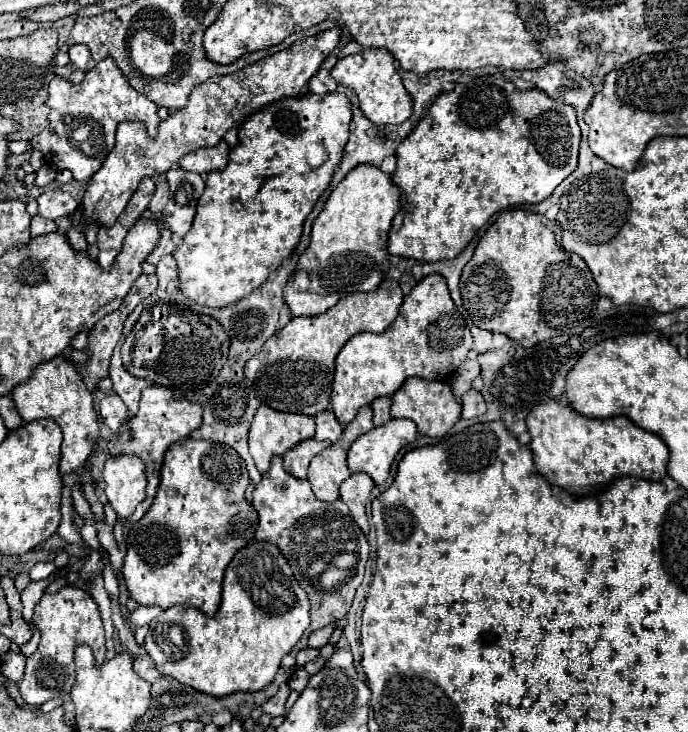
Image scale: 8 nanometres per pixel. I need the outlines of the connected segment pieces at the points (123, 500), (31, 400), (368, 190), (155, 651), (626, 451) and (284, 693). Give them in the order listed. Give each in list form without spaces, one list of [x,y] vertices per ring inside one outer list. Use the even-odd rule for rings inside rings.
[[[112,456],[102,472],[104,492],[120,518],[132,516],[134,508],[146,498],[146,472],[138,456]]]
[[[56,356],[44,364],[38,364],[32,376],[26,382],[20,382],[20,386],[12,390],[12,400],[24,422],[52,418],[60,426],[64,434],[60,474],[76,472],[86,464],[88,456],[92,454],[98,442],[98,422],[96,422],[96,410],[92,404],[92,392],[80,380],[80,374],[74,368],[74,362],[68,362],[62,356]]]
[[[360,164],[348,172],[348,176],[332,190],[328,196],[324,210],[314,220],[310,244],[298,260],[296,270],[288,278],[284,286],[284,302],[288,304],[292,316],[316,316],[332,308],[340,298],[352,292],[372,292],[384,280],[390,268],[390,254],[386,250],[388,232],[392,226],[392,218],[400,212],[400,190],[392,184],[390,176],[380,168],[370,164]]]
[[[252,540],[234,556],[234,560],[226,568],[222,604],[218,612],[208,618],[206,614],[200,614],[200,610],[190,606],[172,606],[164,610],[160,616],[156,616],[156,620],[152,620],[144,640],[144,650],[154,660],[162,676],[174,678],[184,686],[220,698],[234,692],[258,692],[268,688],[280,668],[282,658],[296,646],[308,626],[308,594],[294,580],[286,558],[274,544]]]
[[[548,400],[532,408],[526,418],[532,436],[530,448],[540,476],[550,484],[580,492],[586,486],[604,486],[616,476],[640,476],[660,482],[668,472],[668,446],[656,436],[638,428],[630,418],[588,418],[574,412],[568,404]]]
[[[282,684],[282,686],[278,688],[276,696],[272,696],[272,698],[262,706],[262,710],[268,712],[270,716],[282,716],[282,714],[286,714],[284,704],[286,704],[286,700],[288,700],[288,694],[290,694],[288,684]]]

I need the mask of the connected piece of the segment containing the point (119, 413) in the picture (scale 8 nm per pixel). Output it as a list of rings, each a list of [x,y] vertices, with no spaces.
[[[108,394],[108,396],[102,398],[102,402],[100,402],[100,414],[102,414],[106,426],[108,426],[110,430],[114,430],[114,432],[116,432],[116,430],[126,422],[126,418],[128,418],[126,406],[124,406],[124,402],[122,402],[116,394]]]

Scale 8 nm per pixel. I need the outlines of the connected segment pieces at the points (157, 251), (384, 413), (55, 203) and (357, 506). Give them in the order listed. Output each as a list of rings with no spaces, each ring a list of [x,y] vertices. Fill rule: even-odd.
[[[162,228],[162,238],[160,238],[158,246],[154,248],[154,252],[148,256],[148,262],[150,262],[150,264],[156,264],[164,254],[172,254],[174,248],[176,248],[176,244],[174,244],[174,240],[172,240],[172,234],[170,234],[166,228]]]
[[[382,396],[382,398],[376,398],[372,402],[372,410],[374,410],[374,426],[382,426],[386,424],[388,420],[392,420],[390,416],[390,396]]]
[[[64,190],[42,192],[38,196],[38,204],[40,204],[38,214],[48,218],[48,220],[56,220],[60,216],[68,216],[68,214],[72,214],[76,210],[76,200]]]
[[[364,472],[352,474],[340,486],[340,498],[350,508],[352,518],[356,520],[356,524],[360,526],[360,530],[364,534],[368,534],[368,520],[366,520],[366,512],[364,510],[366,510],[366,502],[368,502],[372,486],[374,486],[372,478],[368,474],[364,474]]]

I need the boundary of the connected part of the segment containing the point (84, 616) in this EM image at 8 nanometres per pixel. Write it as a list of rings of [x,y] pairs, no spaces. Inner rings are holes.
[[[64,586],[56,594],[44,594],[40,604],[34,608],[32,616],[34,626],[40,630],[38,650],[26,658],[24,680],[18,684],[20,694],[26,704],[40,706],[52,698],[70,694],[74,684],[74,650],[80,644],[88,644],[94,652],[96,666],[102,666],[106,656],[104,646],[104,628],[100,612],[92,596],[78,586]]]

